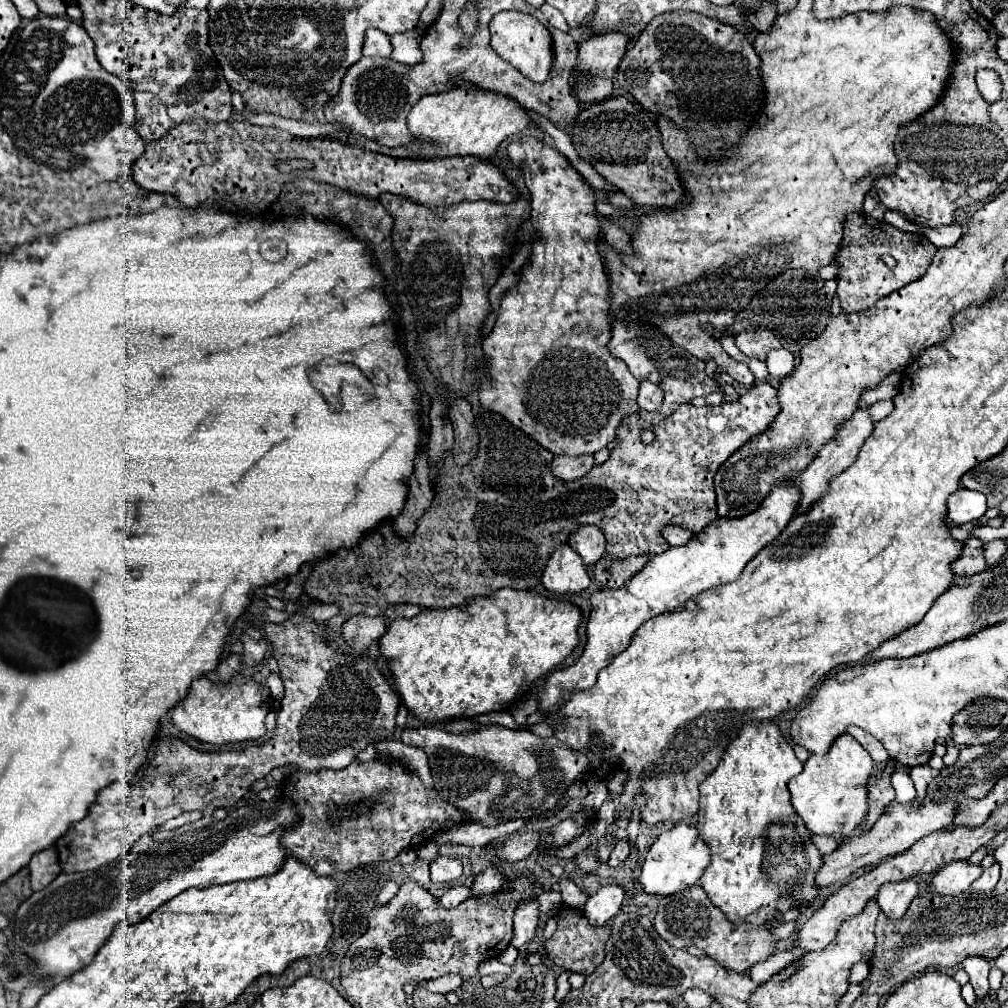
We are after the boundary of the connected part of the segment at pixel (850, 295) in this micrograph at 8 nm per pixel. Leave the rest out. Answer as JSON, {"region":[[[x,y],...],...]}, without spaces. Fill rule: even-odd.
{"region":[[[853,214],[845,222],[843,250],[841,250],[841,254],[835,256],[835,264],[839,266],[837,294],[841,298],[843,312],[863,312],[869,306],[873,306],[877,300],[907,286],[909,282],[921,278],[927,272],[935,252],[937,252],[937,248],[923,234],[901,232],[867,214]],[[883,254],[889,254],[897,260],[895,270],[889,270],[881,262],[879,256],[883,256]]]}

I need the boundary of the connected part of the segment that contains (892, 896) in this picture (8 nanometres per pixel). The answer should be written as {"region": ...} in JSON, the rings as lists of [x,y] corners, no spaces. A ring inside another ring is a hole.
{"region":[[[911,878],[911,882],[893,882],[891,886],[881,886],[877,902],[881,912],[891,920],[901,920],[907,912],[911,900],[919,894],[917,880]]]}

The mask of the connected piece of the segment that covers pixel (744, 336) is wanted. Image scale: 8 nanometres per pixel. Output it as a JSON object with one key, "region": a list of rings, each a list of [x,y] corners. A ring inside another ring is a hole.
{"region":[[[763,326],[739,332],[735,336],[735,344],[737,344],[737,348],[741,348],[743,354],[757,358],[757,360],[765,360],[769,350],[781,348],[781,342],[775,338],[775,334]]]}

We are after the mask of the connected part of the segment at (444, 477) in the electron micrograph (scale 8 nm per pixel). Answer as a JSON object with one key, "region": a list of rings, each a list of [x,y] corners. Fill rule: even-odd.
{"region":[[[759,382],[751,386],[749,392],[737,402],[727,402],[715,408],[695,408],[691,404],[679,406],[669,418],[651,426],[655,432],[655,442],[649,446],[637,440],[637,434],[645,428],[643,420],[637,414],[627,416],[617,428],[617,446],[611,450],[607,462],[593,466],[589,474],[571,484],[561,484],[551,478],[551,452],[539,448],[537,442],[531,442],[531,438],[527,438],[515,426],[507,424],[505,418],[499,418],[499,414],[483,412],[477,418],[481,432],[477,458],[471,464],[459,468],[453,464],[451,454],[447,454],[447,460],[441,466],[433,504],[419,518],[411,540],[401,540],[393,532],[393,524],[383,522],[355,548],[337,550],[329,558],[315,564],[303,584],[303,592],[321,604],[337,604],[339,614],[353,618],[355,614],[379,616],[395,604],[417,604],[429,610],[439,610],[461,606],[469,600],[469,596],[489,596],[501,588],[533,590],[541,582],[543,568],[553,550],[567,542],[571,532],[585,524],[593,524],[603,530],[607,540],[605,556],[611,560],[623,560],[641,554],[663,554],[669,550],[667,540],[661,538],[663,526],[677,524],[699,532],[709,522],[717,520],[713,476],[735,450],[739,450],[757,434],[765,432],[779,410],[777,390],[767,382]]]}

